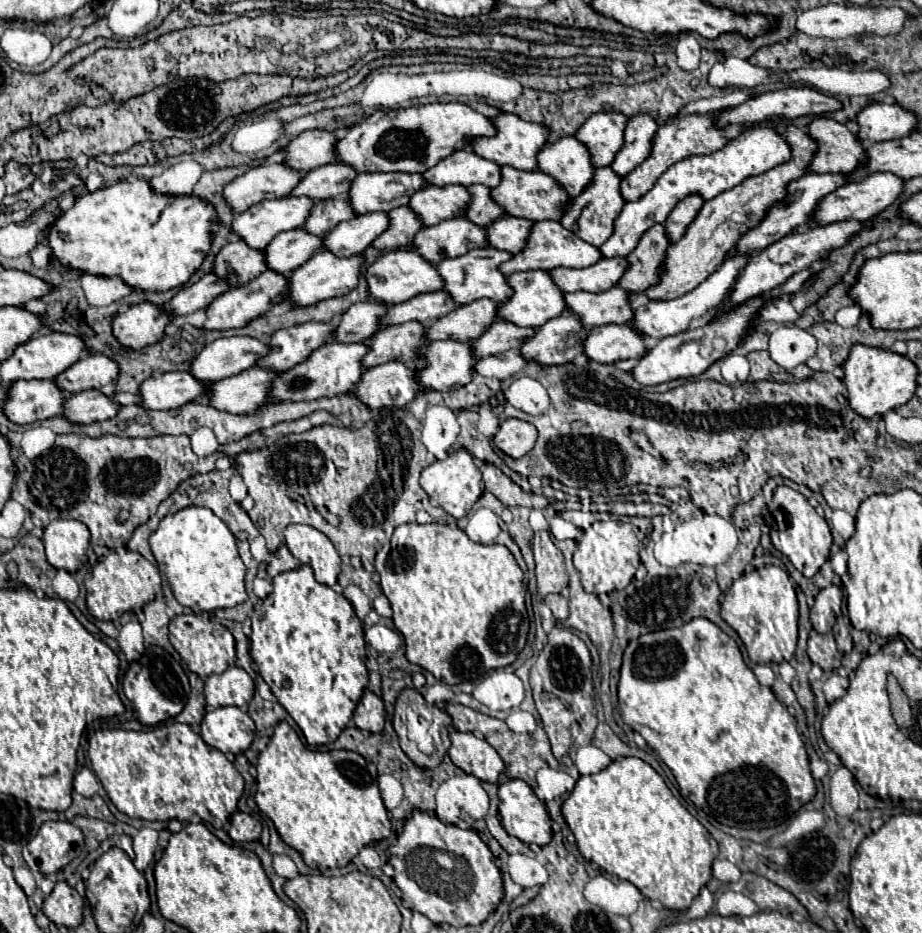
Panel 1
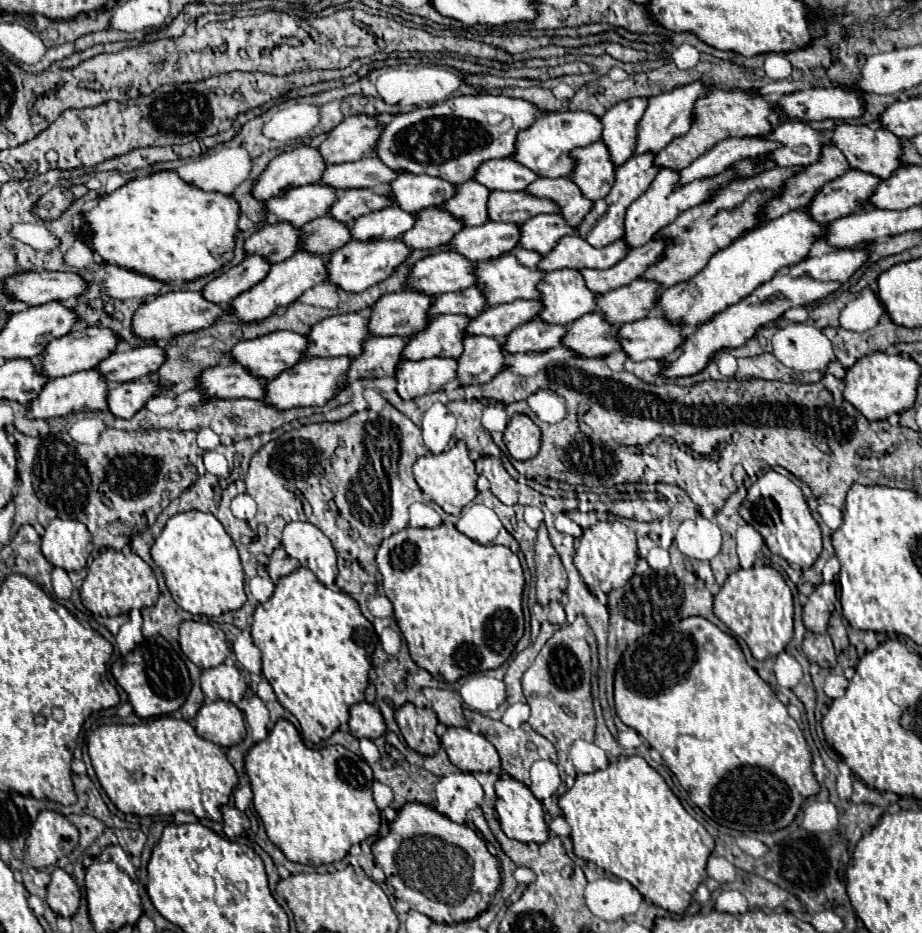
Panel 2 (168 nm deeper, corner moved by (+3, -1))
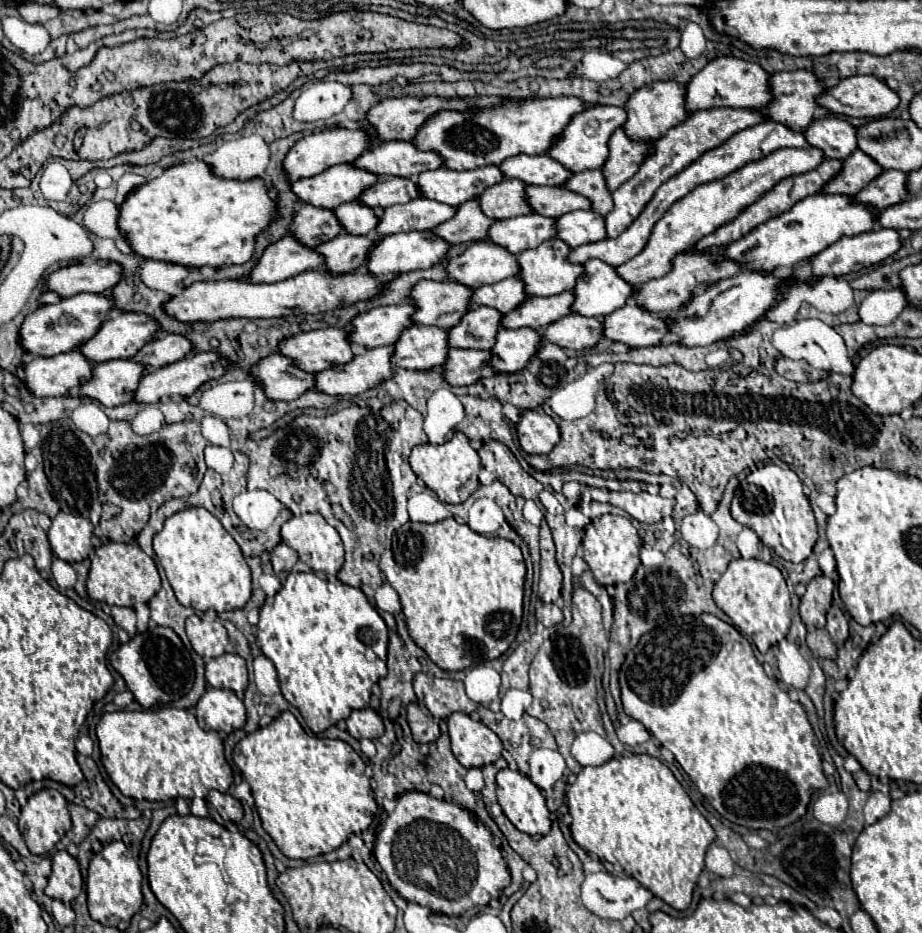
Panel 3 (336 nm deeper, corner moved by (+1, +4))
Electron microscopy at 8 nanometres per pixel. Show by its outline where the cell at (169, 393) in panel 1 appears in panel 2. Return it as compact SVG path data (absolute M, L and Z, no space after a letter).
M225 364L221 368L207 368L203 372L201 392L213 398L265 398L267 380L251 374L241 364Z

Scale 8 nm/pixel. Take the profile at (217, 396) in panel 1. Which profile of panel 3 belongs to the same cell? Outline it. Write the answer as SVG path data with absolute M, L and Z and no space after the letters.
M393 345L367 349L341 367L319 371L317 387L313 387L313 391L321 391L325 395L359 395L391 377L391 355Z

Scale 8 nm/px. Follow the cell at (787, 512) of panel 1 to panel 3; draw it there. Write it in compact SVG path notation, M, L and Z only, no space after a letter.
M765 465L763 469L747 475L735 491L731 515L741 525L751 527L767 547L791 563L805 561L817 543L817 523L813 509L807 495L803 493L801 479L791 469Z

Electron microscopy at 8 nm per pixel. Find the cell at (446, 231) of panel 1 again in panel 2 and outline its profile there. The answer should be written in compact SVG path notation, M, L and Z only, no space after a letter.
M487 222L483 226L463 228L451 240L455 252L463 252L469 260L493 260L519 246L521 226L513 222Z

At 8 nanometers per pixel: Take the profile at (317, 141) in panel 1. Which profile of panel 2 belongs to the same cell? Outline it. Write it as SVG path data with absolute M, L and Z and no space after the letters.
M369 114L351 116L329 132L329 138L319 146L319 152L327 156L329 164L355 162L365 154L375 152L383 128L385 126Z

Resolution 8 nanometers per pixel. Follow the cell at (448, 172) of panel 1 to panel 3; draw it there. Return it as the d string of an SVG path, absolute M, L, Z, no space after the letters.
M515 155L501 163L501 171L525 185L563 185L571 177L571 171L549 155Z

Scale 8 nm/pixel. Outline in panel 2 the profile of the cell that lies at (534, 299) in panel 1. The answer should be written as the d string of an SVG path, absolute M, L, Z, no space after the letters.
M561 268L555 272L547 272L543 278L543 284L539 284L539 290L543 292L541 296L541 304L543 304L543 312L539 314L541 320L547 320L551 324L571 324L577 318L597 312L597 294L591 292L583 280L583 274L575 268Z

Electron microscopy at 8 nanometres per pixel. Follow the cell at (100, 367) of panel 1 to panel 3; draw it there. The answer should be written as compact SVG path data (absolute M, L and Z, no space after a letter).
M161 335L155 341L149 341L131 361L147 367L165 367L171 365L193 351L191 343L183 335Z

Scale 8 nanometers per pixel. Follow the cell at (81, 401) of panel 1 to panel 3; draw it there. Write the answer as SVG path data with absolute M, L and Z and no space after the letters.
M195 353L195 355L191 355L191 359L181 359L181 363L171 363L171 365L151 369L149 373L145 373L141 377L141 383L135 391L135 395L133 395L133 401L149 405L149 403L159 403L161 399L167 399L171 395L187 397L195 389L199 389L205 381L221 377L225 373L225 369L227 369L227 363L217 353Z

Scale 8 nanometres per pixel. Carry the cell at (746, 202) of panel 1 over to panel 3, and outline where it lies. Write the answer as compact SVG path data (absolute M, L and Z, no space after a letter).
M861 149L853 151L849 159L843 161L841 171L823 185L823 193L841 193L841 195L855 195L863 189L873 177L877 177L883 169Z

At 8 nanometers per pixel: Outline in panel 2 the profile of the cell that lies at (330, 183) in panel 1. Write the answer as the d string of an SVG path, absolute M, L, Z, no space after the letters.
M369 156L357 162L347 164L333 164L323 174L323 184L331 184L337 190L347 188L375 188L383 190L389 186L401 172L391 170L381 162L379 156Z

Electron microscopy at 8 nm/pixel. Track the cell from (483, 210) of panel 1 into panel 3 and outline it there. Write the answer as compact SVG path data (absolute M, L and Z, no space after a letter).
M525 187L525 199L533 207L533 213L545 217L559 217L569 211L589 209L589 199L567 191L563 187Z

